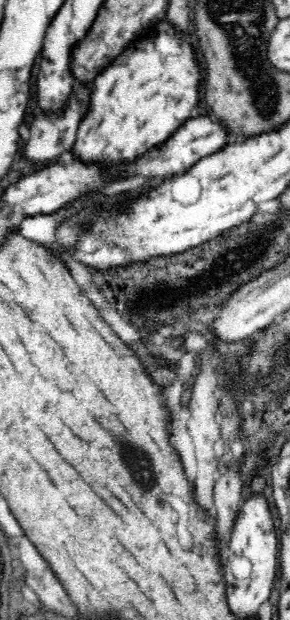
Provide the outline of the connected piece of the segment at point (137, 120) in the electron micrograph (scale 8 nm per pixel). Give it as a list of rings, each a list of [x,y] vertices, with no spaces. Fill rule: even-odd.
[[[168,21],[160,22],[154,35],[132,42],[91,83],[91,97],[70,149],[74,161],[85,165],[95,163],[106,176],[104,187],[112,183],[124,183],[127,179],[130,183],[132,175],[125,173],[124,165],[132,165],[140,157],[148,155],[191,119],[190,112],[198,105],[198,86],[202,79],[200,67],[194,59],[194,47]]]

